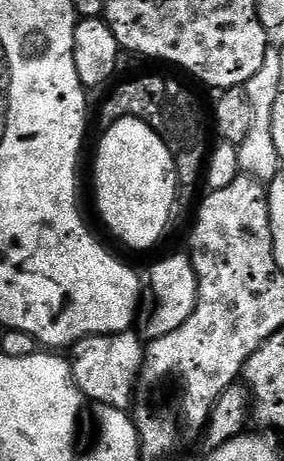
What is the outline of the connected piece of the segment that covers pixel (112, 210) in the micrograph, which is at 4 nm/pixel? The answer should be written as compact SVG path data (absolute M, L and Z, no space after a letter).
M133 116L108 125L104 131L97 148L97 161L93 164L93 184L97 187L101 220L127 247L145 252L160 242L164 232L170 231L169 219L173 216L173 203L177 197L177 167L159 134Z

